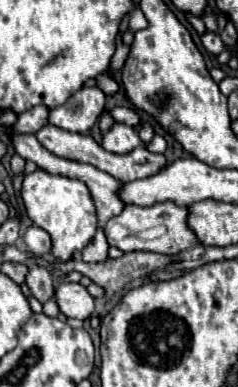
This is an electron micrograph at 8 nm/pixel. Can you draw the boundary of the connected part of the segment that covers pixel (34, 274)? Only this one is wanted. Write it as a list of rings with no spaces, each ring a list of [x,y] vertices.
[[[33,266],[27,274],[27,286],[29,286],[29,292],[41,302],[45,304],[47,300],[53,298],[53,282],[49,278],[49,272],[47,268],[41,268],[41,266]]]

